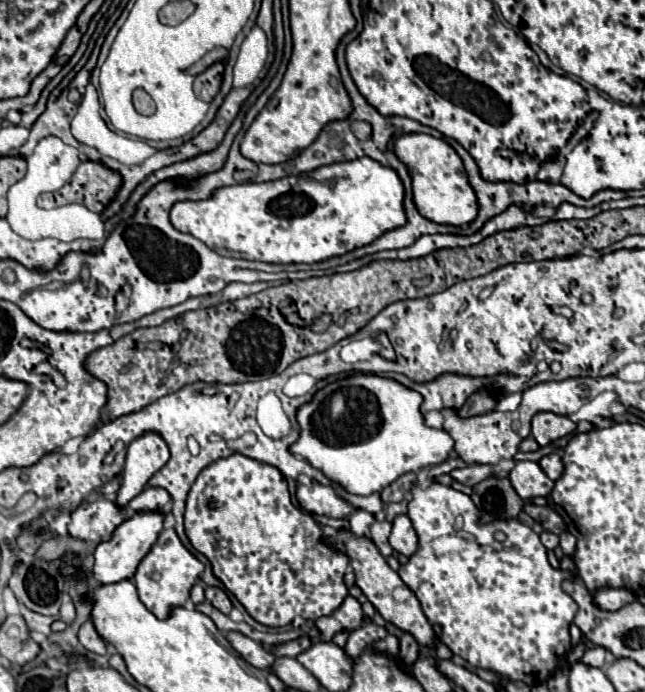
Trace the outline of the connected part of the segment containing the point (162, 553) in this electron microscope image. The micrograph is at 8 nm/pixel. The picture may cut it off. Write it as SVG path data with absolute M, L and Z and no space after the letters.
M163 529L151 551L137 565L133 581L137 585L139 599L143 601L143 605L149 611L153 611L157 617L167 617L173 607L185 605L191 587L197 583L201 573L203 573L203 563L183 547L175 529Z

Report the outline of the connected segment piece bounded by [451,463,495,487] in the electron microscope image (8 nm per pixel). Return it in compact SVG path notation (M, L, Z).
M475 463L475 465L467 465L463 469L453 469L451 471L451 477L465 483L465 485L475 485L477 481L483 481L485 477L491 477L495 471L493 471L493 465L481 465L481 463Z

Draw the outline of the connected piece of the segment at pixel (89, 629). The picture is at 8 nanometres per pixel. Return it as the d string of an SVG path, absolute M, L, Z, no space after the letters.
M85 621L79 629L79 641L81 645L91 651L91 653L97 653L97 655L105 655L107 653L107 645L105 641L99 637L99 633L95 631L93 623L91 621Z

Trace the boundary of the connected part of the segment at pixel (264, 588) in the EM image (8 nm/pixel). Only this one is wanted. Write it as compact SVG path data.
M233 453L231 457L207 465L187 497L185 533L189 543L211 561L213 573L225 589L229 589L247 613L263 625L283 627L295 617L315 621L323 615L331 615L347 597L343 575L349 559L321 541L323 531L317 527L317 521L291 503L287 481L279 469L267 463Z

